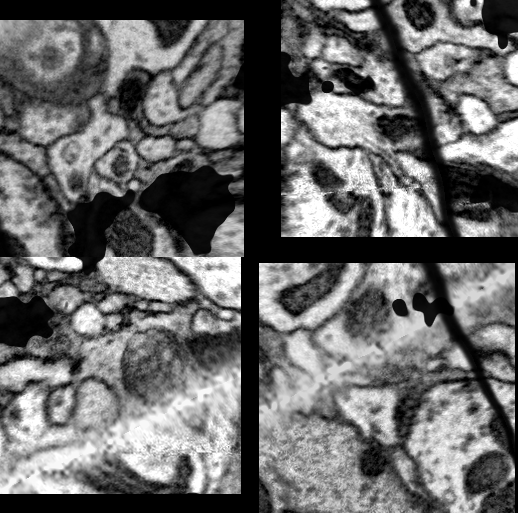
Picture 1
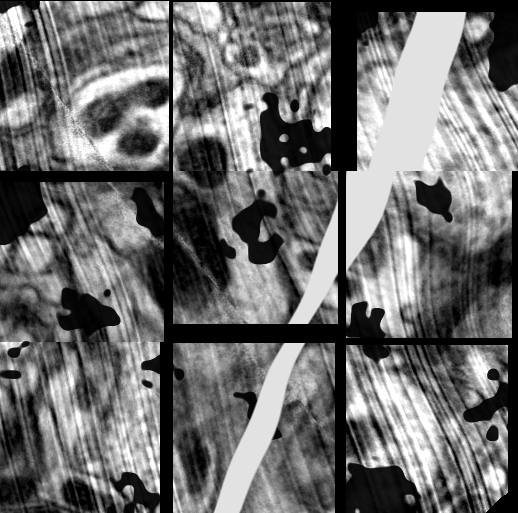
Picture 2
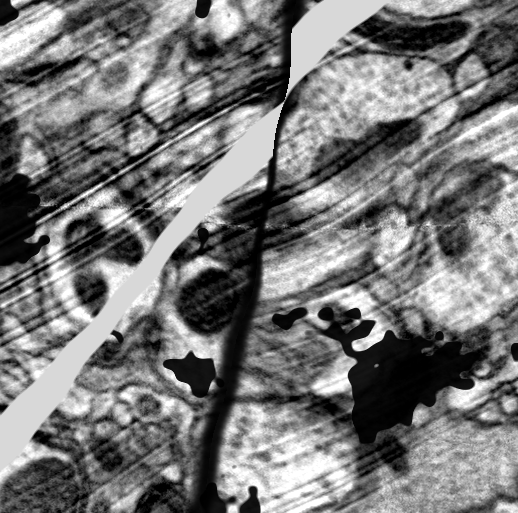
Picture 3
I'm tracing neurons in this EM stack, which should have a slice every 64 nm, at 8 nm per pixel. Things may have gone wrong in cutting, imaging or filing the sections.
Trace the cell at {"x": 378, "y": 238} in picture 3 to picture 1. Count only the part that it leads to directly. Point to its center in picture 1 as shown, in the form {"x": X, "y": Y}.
{"x": 397, "y": 292}

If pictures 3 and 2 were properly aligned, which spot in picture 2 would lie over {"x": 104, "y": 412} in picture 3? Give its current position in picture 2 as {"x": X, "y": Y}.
{"x": 230, "y": 22}

